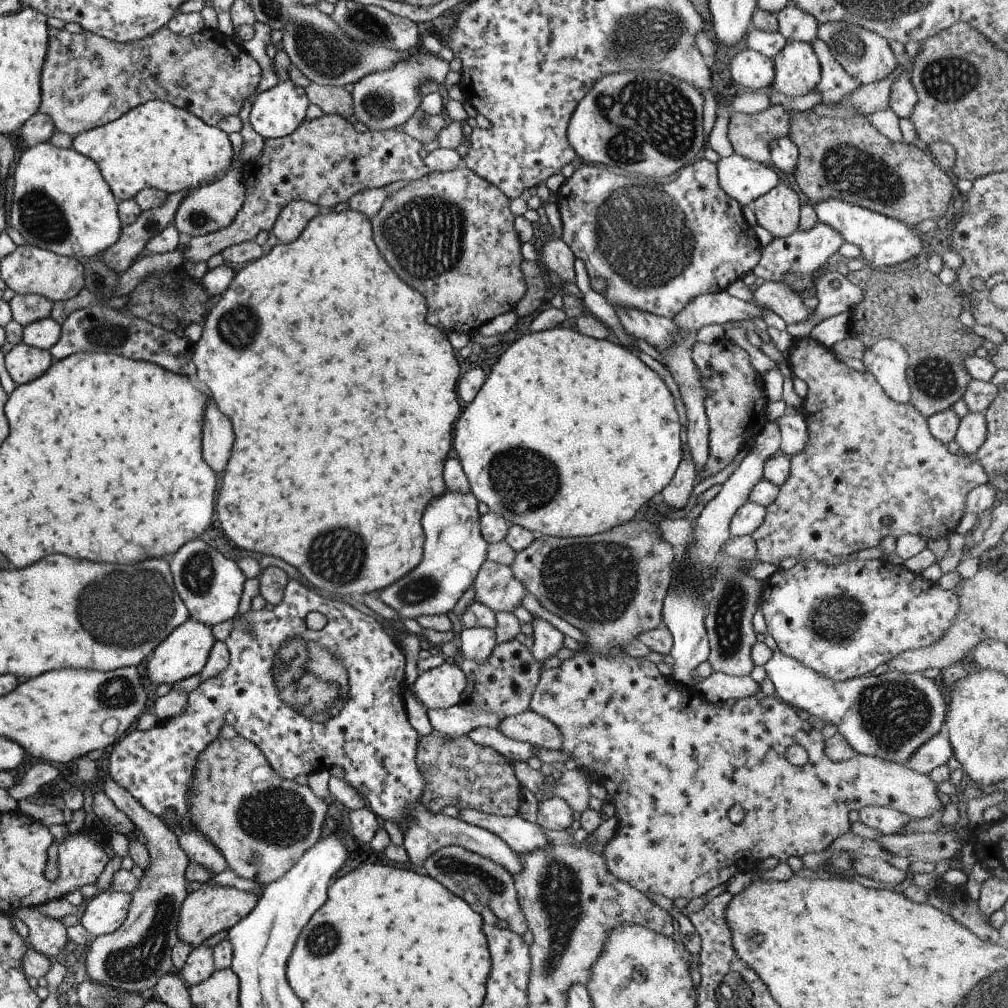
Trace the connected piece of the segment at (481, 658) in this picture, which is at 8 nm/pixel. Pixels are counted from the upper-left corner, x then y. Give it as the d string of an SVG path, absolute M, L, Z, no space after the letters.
M462 628L457 635L457 651L468 661L483 664L496 645L496 634L488 628Z

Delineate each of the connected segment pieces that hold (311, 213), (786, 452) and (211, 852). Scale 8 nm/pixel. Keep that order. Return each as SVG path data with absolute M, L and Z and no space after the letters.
M291 201L277 215L271 232L279 242L293 242L305 225L320 211L317 205L305 201Z
M786 409L784 414L781 414L774 422L781 434L779 451L783 453L783 456L791 458L807 446L807 424L802 413Z
M191 826L190 830L177 839L178 845L189 862L202 866L211 875L219 874L227 868L221 853L201 833Z

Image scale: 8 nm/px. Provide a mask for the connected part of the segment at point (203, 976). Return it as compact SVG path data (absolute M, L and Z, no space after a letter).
M197 945L191 949L187 955L185 964L179 973L182 982L189 984L189 987L204 982L213 974L212 948L205 945Z

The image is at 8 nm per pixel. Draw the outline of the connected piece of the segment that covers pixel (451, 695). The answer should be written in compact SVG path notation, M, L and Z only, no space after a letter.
M442 658L438 666L419 672L412 685L426 709L439 710L458 704L466 678L452 659Z

